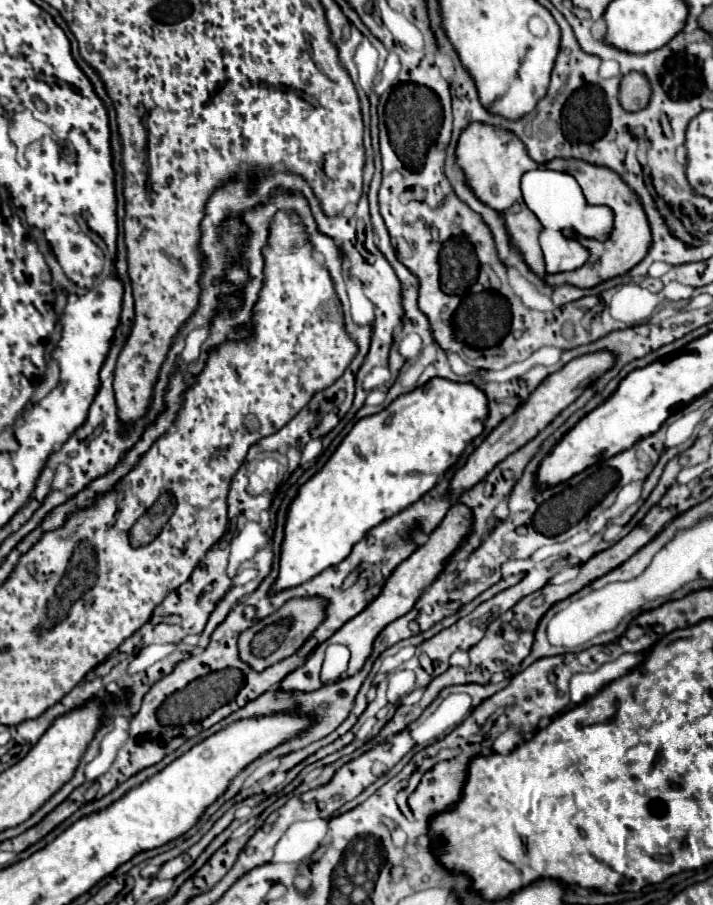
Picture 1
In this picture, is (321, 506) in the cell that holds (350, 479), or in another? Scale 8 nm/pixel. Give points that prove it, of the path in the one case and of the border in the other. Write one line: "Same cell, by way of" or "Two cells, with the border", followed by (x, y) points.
Same cell, by way of (334, 491)

